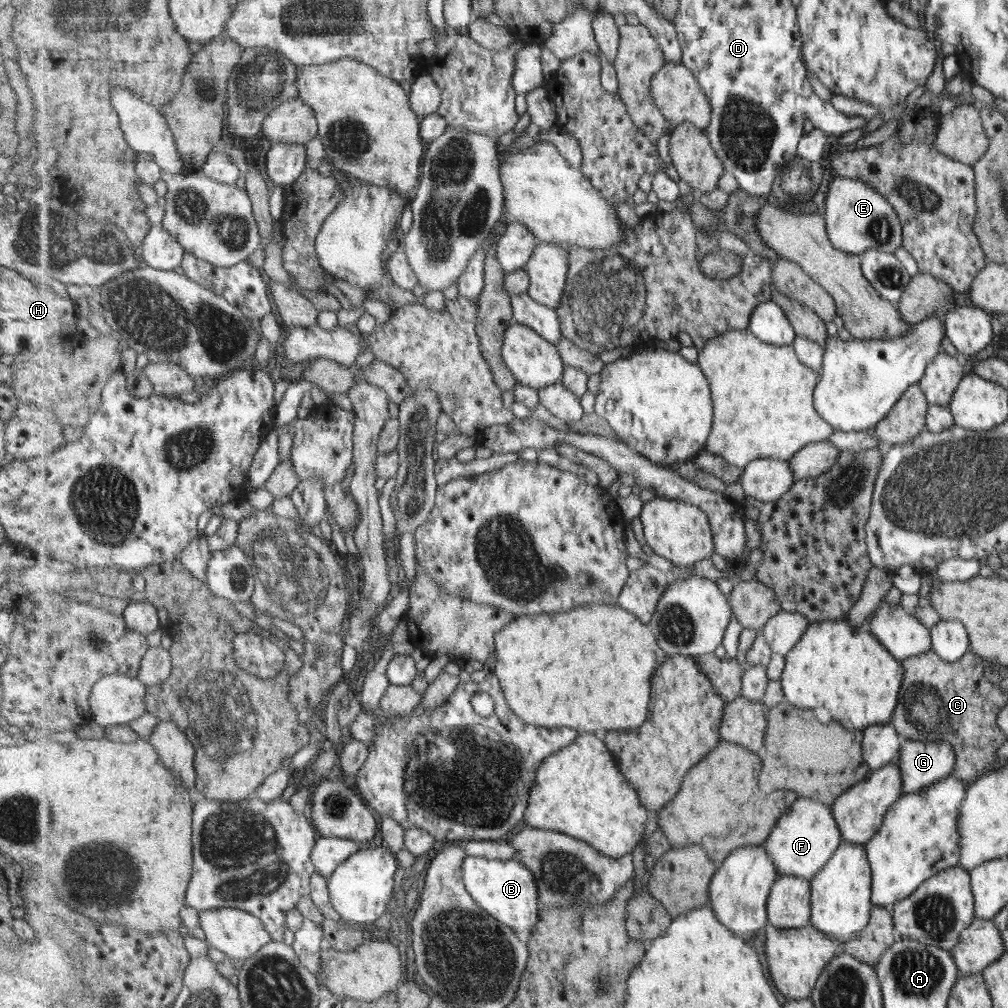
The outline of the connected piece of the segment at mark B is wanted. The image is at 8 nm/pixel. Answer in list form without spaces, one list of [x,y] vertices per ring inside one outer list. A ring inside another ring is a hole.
[[[468,856],[462,869],[467,891],[477,904],[490,912],[492,917],[508,924],[515,932],[529,937],[535,935],[542,905],[534,872],[527,865],[515,859],[503,861]]]

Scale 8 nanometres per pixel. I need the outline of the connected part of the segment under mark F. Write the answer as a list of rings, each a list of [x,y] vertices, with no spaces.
[[[798,798],[774,826],[765,850],[778,868],[778,876],[799,876],[813,880],[843,844],[843,835],[833,816],[833,808],[823,800]]]

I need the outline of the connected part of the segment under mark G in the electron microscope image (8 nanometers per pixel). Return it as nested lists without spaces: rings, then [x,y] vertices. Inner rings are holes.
[[[902,740],[897,755],[905,794],[929,787],[954,768],[955,753],[949,741]]]

